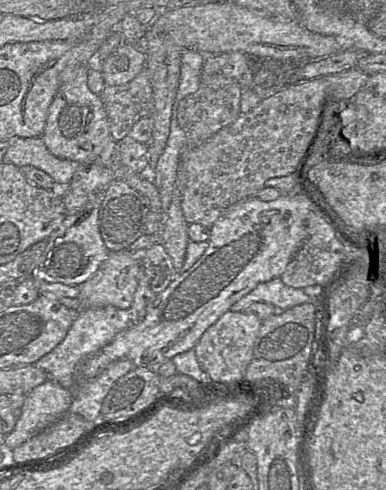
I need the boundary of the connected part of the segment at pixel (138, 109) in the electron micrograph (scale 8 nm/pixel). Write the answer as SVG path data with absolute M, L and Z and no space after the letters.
M146 65L144 70L130 82L123 85L106 86L100 98L107 113L112 139L117 142L124 140L133 125L142 117L151 116L153 111L152 86Z

